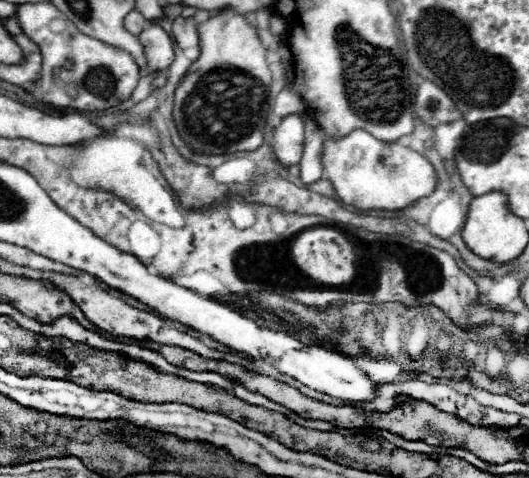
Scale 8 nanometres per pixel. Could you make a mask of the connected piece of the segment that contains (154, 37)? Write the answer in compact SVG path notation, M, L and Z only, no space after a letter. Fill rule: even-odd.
M151 22L141 34L139 40L143 44L145 50L145 58L147 58L147 66L151 72L157 70L165 70L171 66L173 58L175 58L175 50L173 50L173 40L169 38L169 34L157 24Z

